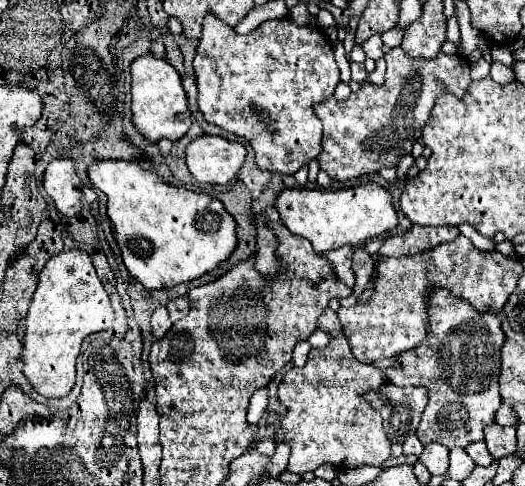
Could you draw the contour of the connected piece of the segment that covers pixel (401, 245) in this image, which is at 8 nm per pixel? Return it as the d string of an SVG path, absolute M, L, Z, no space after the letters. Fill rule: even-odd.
M413 225L403 235L387 237L385 243L379 249L379 255L403 257L403 255L429 251L437 243L453 241L457 235L459 235L459 231L455 227L421 227L421 225Z

